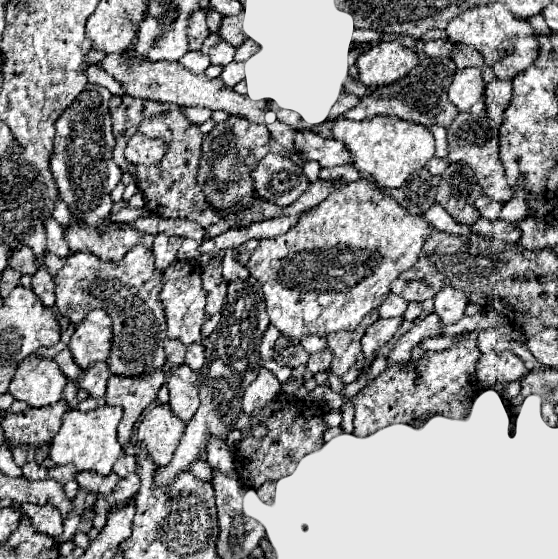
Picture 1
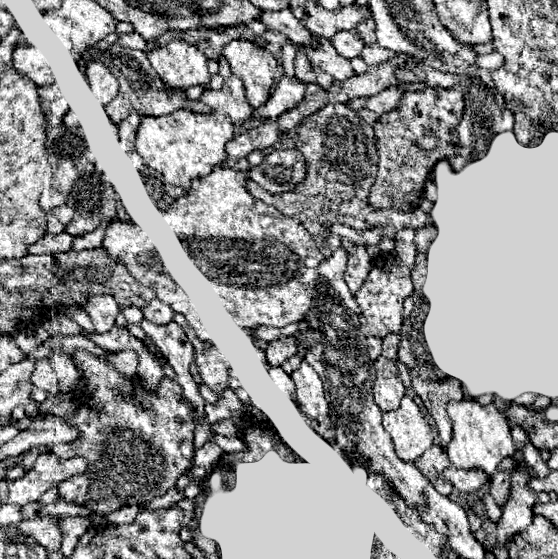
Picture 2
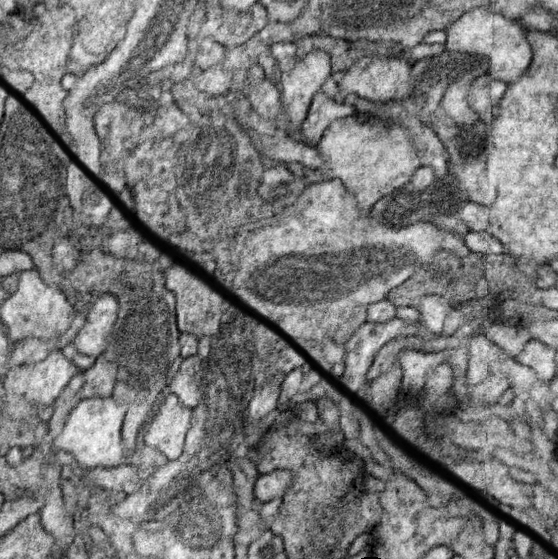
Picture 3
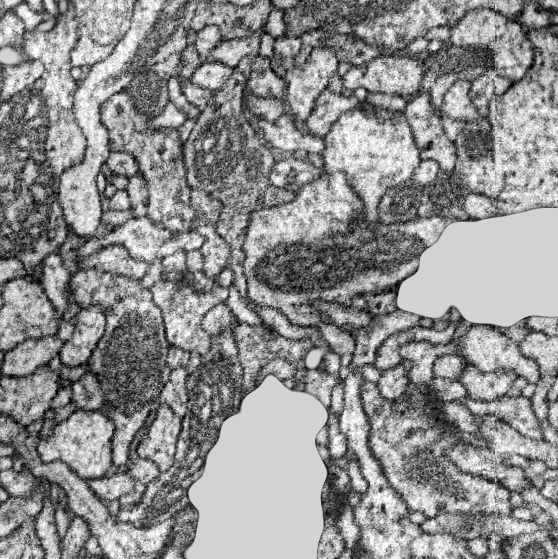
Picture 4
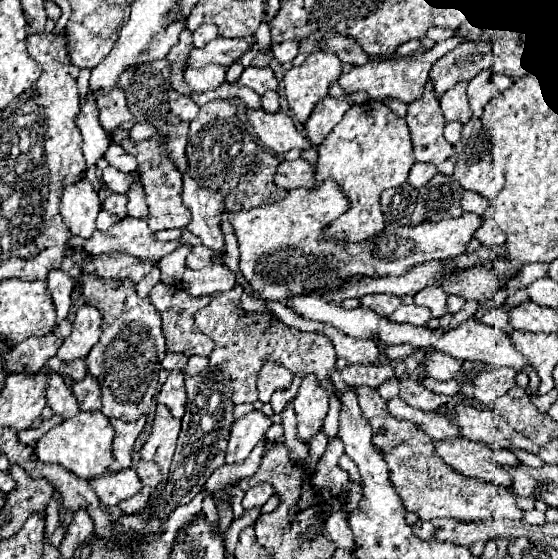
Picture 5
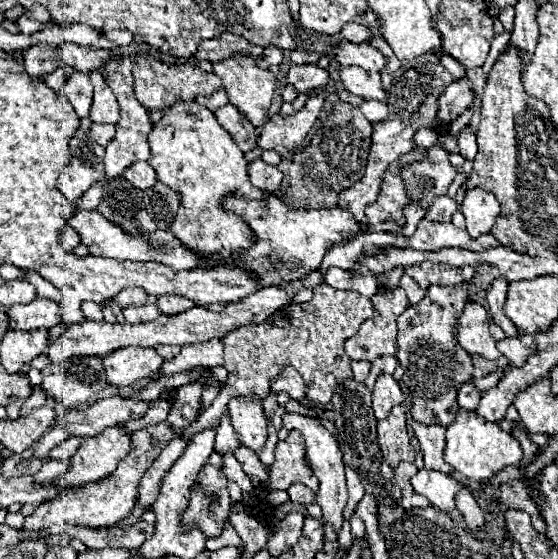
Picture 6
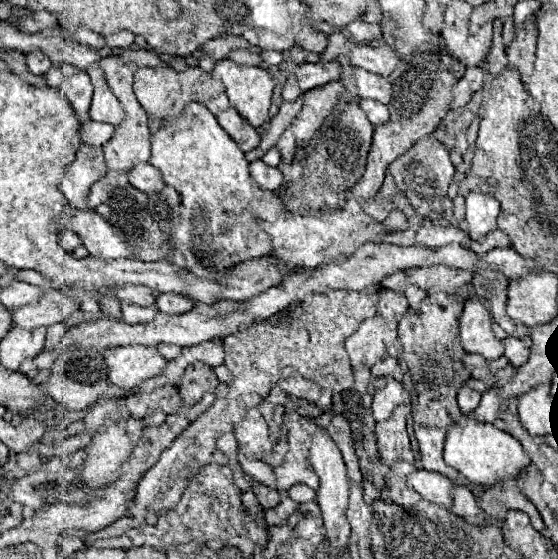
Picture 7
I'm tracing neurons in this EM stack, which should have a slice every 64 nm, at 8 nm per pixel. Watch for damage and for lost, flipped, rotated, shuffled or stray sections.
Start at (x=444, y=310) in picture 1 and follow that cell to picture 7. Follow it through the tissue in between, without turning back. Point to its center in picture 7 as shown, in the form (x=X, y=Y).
(x=141, y=295)

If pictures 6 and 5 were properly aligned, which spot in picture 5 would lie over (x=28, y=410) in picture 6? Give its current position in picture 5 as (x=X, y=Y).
(x=529, y=410)

